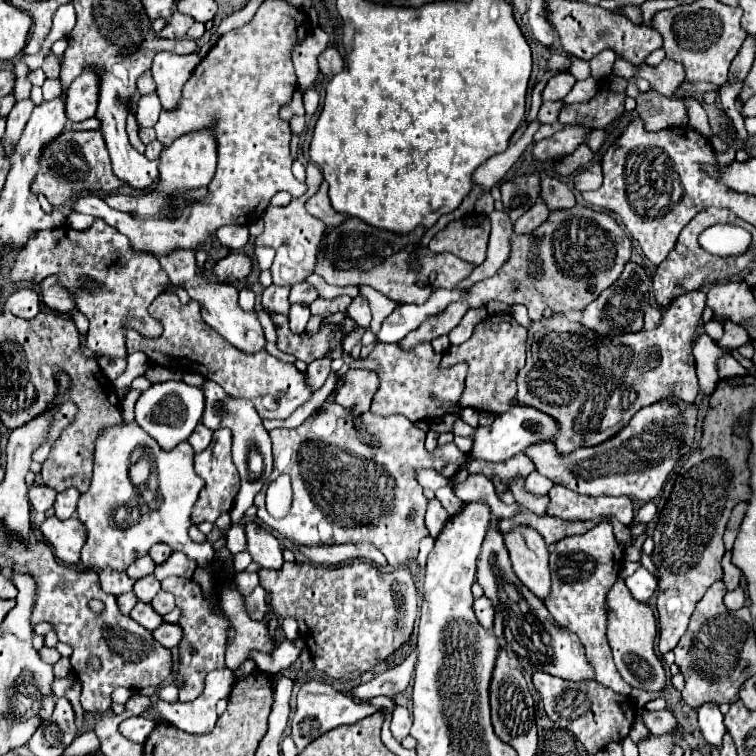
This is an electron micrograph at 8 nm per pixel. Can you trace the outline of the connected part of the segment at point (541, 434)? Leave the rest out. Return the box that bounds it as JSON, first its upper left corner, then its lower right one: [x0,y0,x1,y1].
[468,407,558,461]

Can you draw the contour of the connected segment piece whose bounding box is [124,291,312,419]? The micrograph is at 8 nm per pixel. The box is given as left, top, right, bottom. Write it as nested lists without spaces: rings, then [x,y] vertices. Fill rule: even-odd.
[[[164,291],[152,301],[148,313],[162,321],[164,333],[158,339],[142,339],[142,335],[138,335],[136,331],[126,329],[124,337],[128,353],[142,351],[146,353],[146,357],[150,357],[150,363],[172,369],[180,369],[182,359],[184,369],[198,369],[200,375],[218,383],[228,395],[250,399],[262,419],[286,419],[312,395],[312,391],[306,387],[306,375],[300,373],[292,363],[278,361],[266,351],[242,353],[236,347],[230,347],[230,343],[226,343],[226,339],[222,339],[218,331],[202,323],[198,303],[190,301],[184,305],[174,293]]]

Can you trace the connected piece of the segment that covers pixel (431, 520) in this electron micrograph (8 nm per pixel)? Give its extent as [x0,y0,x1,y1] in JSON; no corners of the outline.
[426,499,450,537]

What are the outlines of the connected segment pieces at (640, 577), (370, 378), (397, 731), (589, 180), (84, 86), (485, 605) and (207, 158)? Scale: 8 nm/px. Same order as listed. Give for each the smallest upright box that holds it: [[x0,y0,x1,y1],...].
[[624,567,658,603],[334,371,378,419],[392,705,412,741],[574,163,602,193],[66,71,100,121],[474,597,494,629],[102,129,216,217]]

